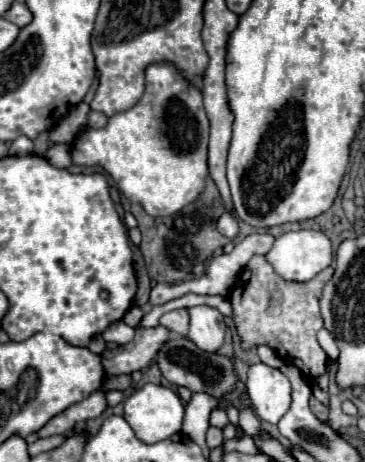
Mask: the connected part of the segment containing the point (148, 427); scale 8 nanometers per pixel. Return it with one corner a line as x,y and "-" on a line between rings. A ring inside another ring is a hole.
144,384
140,390
134,390
124,400
124,418
128,420
130,428
136,432
138,440
144,440
146,444
154,444
180,432
184,418
184,404
172,388
160,384

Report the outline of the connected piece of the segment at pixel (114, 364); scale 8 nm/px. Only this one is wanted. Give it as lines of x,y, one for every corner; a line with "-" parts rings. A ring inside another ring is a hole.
164,326
136,328
132,342
114,350
102,352
102,364
106,374
130,374
148,368
160,346
168,340
170,330

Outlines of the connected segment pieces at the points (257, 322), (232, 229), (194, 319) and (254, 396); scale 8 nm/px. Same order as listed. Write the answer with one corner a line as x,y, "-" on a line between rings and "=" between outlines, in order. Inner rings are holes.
254,256
230,294
236,330
242,338
244,348
248,350
252,346
266,344
276,350
284,362
298,366
308,380
314,382
324,376
328,370
328,354
316,340
316,332
324,326
318,300
324,284
332,278
332,274
334,270
326,268
310,282
284,282
274,274
264,256
=
226,212
224,216
220,216
220,220
218,220
218,230
220,230
224,236
228,236
228,238
234,238
234,236
238,234
238,224
236,224
236,220
234,220
234,216
232,216
230,212
=
192,306
188,308
190,312
190,332
188,338
202,350
206,352
216,352
222,342
224,342
224,334
226,334
226,322
224,316
208,306
=
262,362
248,370
246,390
260,420
276,424
290,408
290,380

